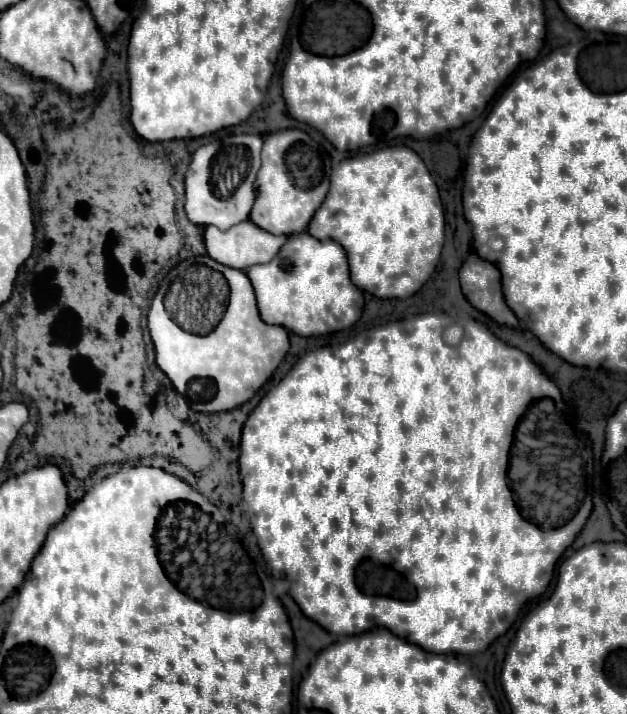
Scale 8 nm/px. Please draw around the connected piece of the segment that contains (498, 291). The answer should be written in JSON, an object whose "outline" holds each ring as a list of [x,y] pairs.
{"outline":[[[470,253],[460,269],[460,283],[466,299],[476,309],[480,309],[500,325],[518,325],[516,315],[512,313],[512,309],[508,309],[504,301],[500,271],[496,269],[496,265],[478,257],[476,253]]]}

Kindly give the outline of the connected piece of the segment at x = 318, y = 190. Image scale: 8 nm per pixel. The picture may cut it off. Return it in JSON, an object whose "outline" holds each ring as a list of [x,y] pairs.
{"outline":[[[284,129],[266,135],[262,149],[262,167],[258,171],[258,197],[250,213],[260,229],[272,235],[296,235],[306,231],[312,215],[324,201],[330,185],[330,155],[318,147],[302,129]]]}

